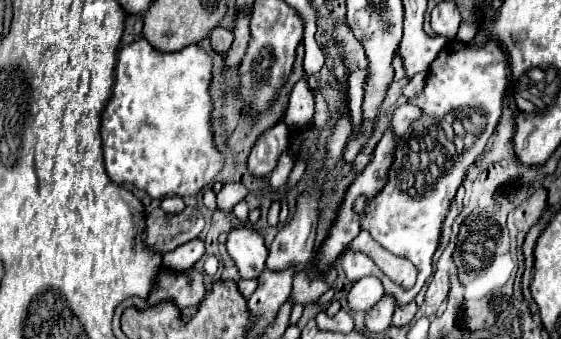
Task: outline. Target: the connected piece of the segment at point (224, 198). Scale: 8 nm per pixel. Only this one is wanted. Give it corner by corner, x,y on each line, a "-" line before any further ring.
224,184
224,188
216,194
218,210
232,210
240,200
244,200
248,190
242,184

